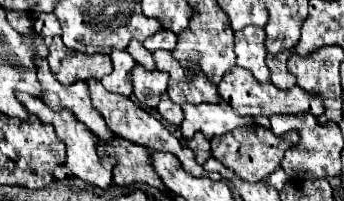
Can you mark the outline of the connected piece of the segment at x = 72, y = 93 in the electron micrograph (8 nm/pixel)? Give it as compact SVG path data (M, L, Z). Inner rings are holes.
M40 61L40 65L38 65L38 77L40 77L40 85L44 89L42 101L48 107L60 109L60 111L62 109L70 109L74 113L74 117L78 121L82 121L104 143L108 143L108 141L112 141L116 137L108 129L104 117L92 105L92 99L90 99L90 93L88 93L88 85L76 83L76 85L72 85L72 89L64 89L64 85L60 85L56 81L56 77L52 77L46 61Z

